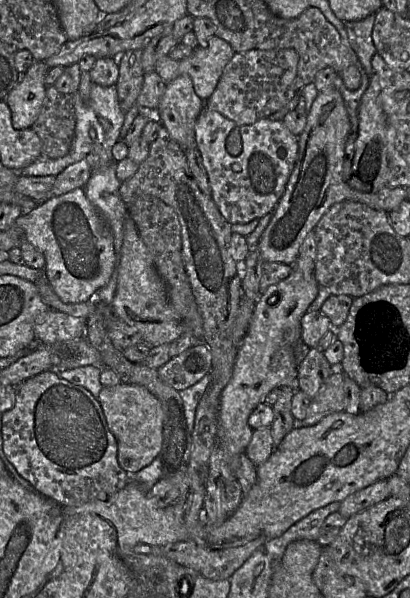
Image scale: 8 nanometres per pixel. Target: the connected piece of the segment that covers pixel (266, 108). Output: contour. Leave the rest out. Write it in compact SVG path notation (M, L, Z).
M252 49L235 52L219 82L206 101L206 107L233 120L250 125L282 109L301 90L295 87L298 55L293 49Z

